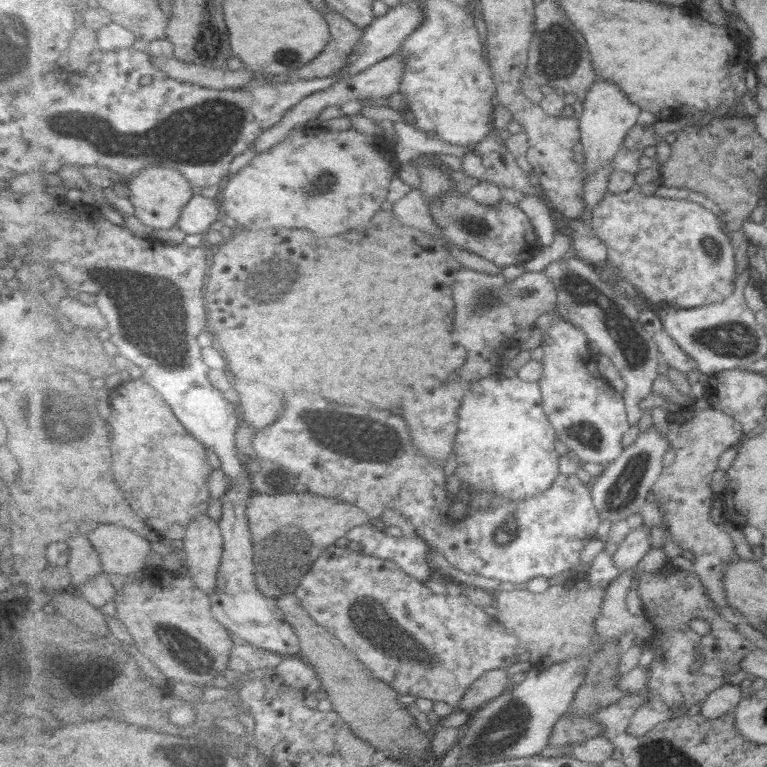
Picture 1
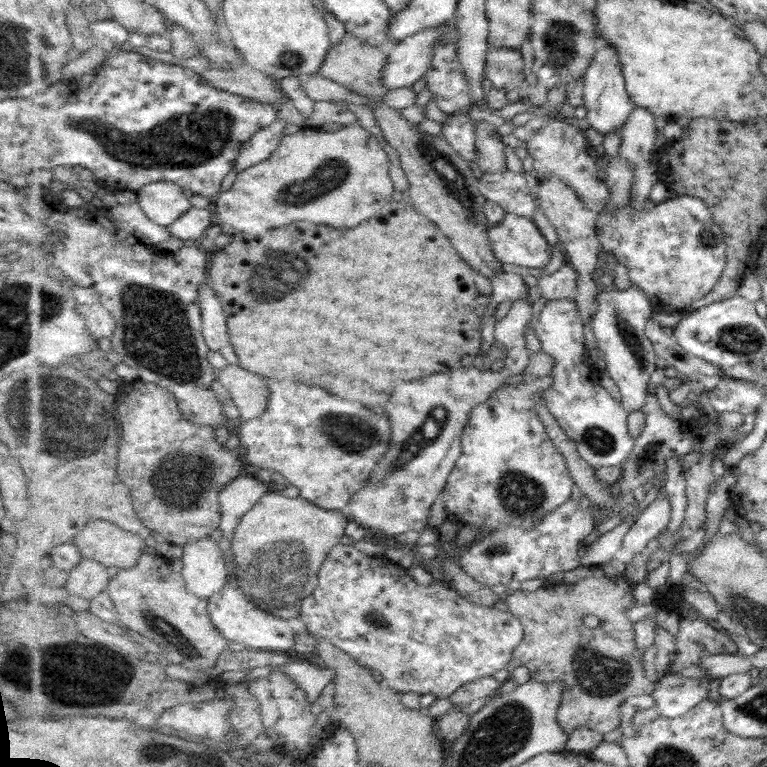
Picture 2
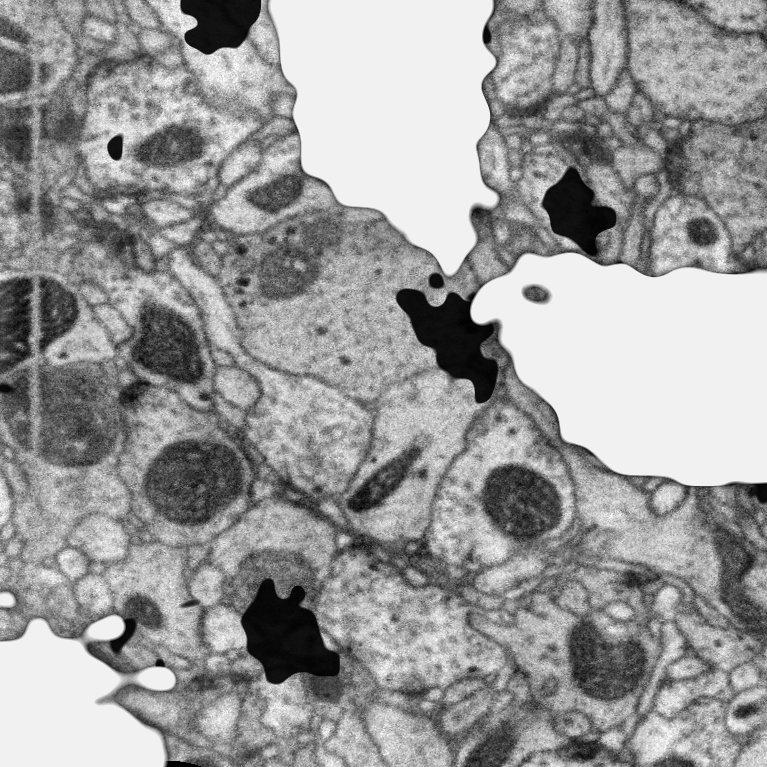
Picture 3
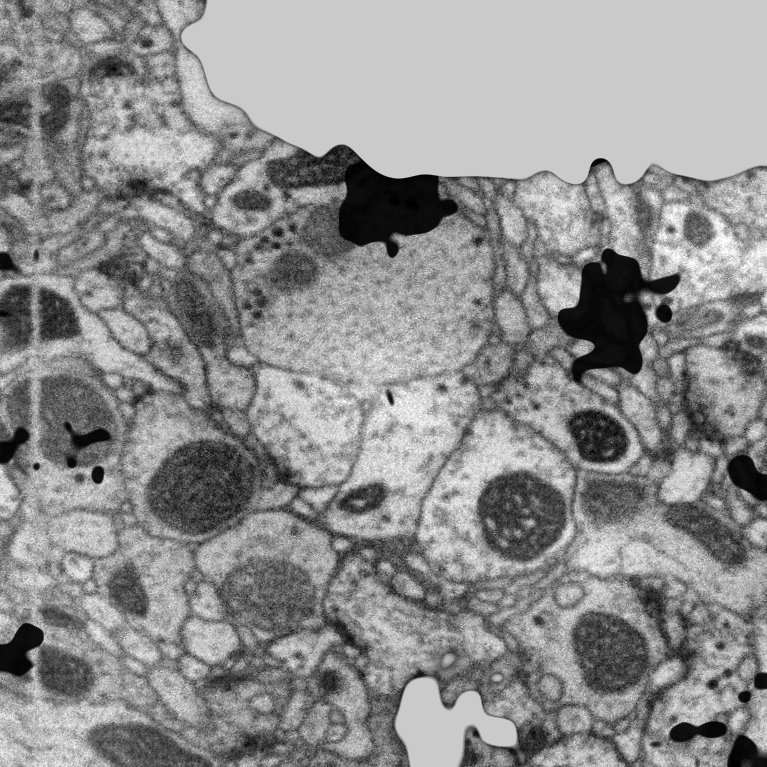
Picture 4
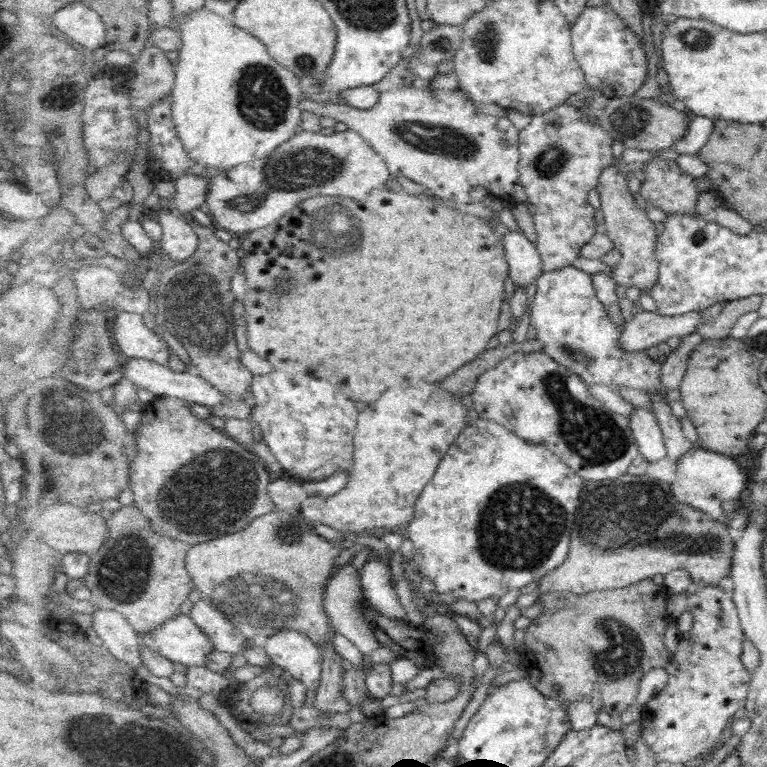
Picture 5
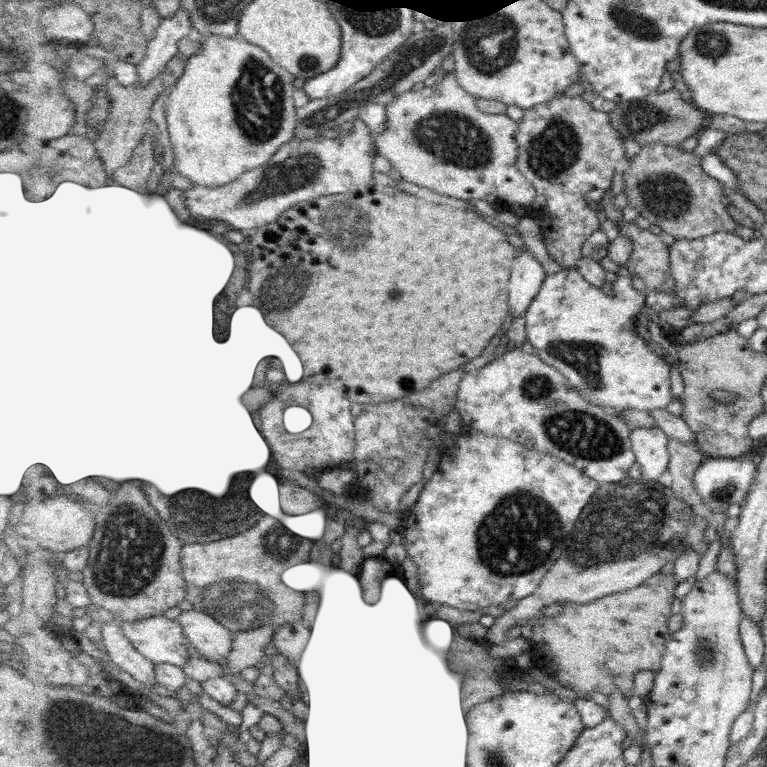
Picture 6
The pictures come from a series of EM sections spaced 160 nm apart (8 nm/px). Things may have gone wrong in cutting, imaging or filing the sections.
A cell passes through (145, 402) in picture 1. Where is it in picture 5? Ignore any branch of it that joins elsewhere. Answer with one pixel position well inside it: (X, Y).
(194, 483)

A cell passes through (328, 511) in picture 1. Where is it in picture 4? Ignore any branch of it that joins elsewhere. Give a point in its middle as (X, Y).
(274, 570)

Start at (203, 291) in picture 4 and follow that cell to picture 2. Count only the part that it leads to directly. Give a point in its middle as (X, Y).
(251, 392)

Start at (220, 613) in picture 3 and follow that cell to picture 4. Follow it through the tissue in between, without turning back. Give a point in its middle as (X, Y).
(212, 642)

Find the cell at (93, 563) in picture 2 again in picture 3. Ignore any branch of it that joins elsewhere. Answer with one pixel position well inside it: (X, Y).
(93, 591)

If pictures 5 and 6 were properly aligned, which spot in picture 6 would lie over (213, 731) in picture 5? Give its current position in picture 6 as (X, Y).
(213, 731)

